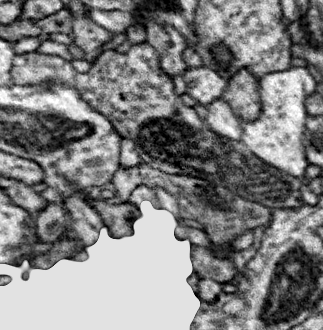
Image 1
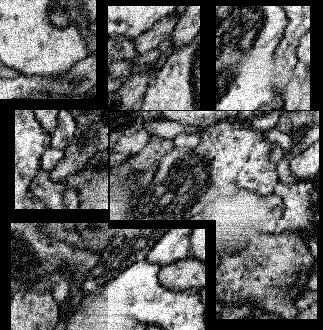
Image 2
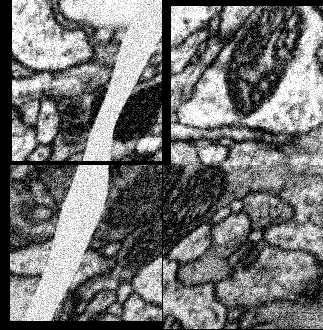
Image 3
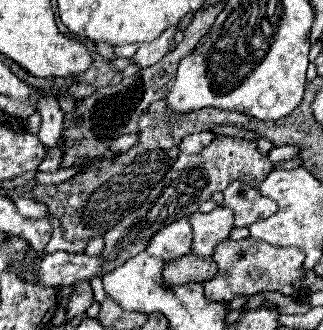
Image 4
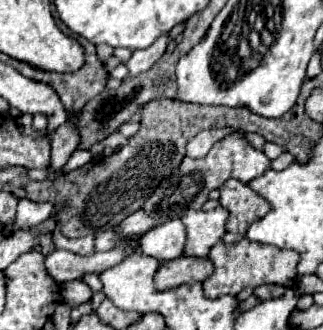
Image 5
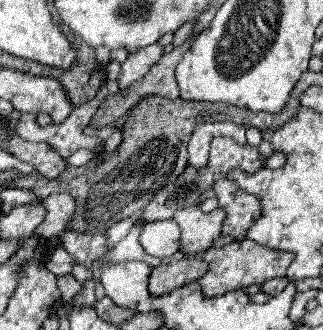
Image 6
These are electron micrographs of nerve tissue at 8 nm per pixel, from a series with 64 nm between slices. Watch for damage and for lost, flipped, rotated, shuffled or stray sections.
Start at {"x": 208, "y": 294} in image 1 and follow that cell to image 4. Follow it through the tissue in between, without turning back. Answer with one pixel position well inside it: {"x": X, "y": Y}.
{"x": 54, "y": 157}

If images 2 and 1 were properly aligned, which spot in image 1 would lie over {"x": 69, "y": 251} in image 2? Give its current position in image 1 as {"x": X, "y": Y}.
{"x": 273, "y": 237}

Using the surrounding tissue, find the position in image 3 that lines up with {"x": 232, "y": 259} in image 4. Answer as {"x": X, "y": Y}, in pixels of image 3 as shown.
{"x": 242, "y": 262}

